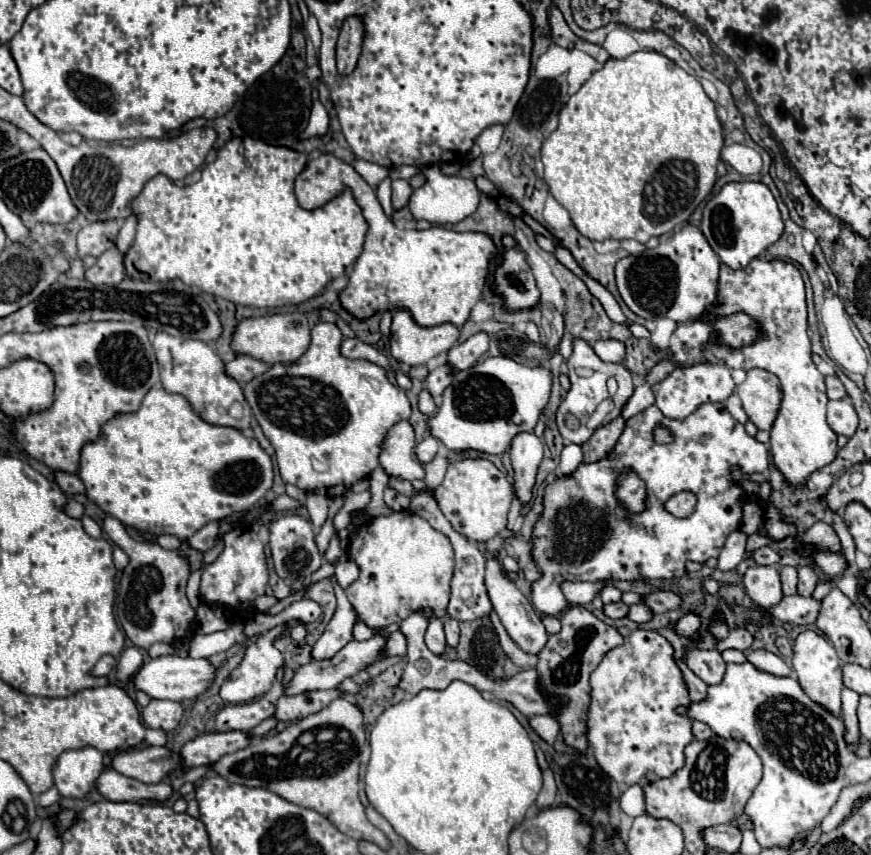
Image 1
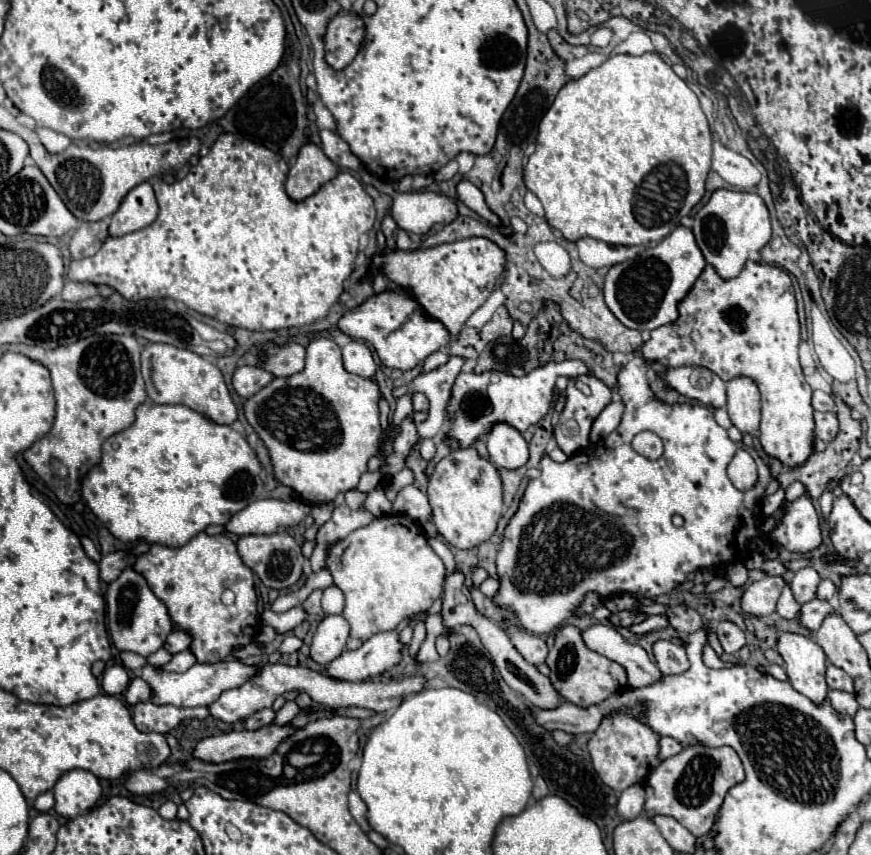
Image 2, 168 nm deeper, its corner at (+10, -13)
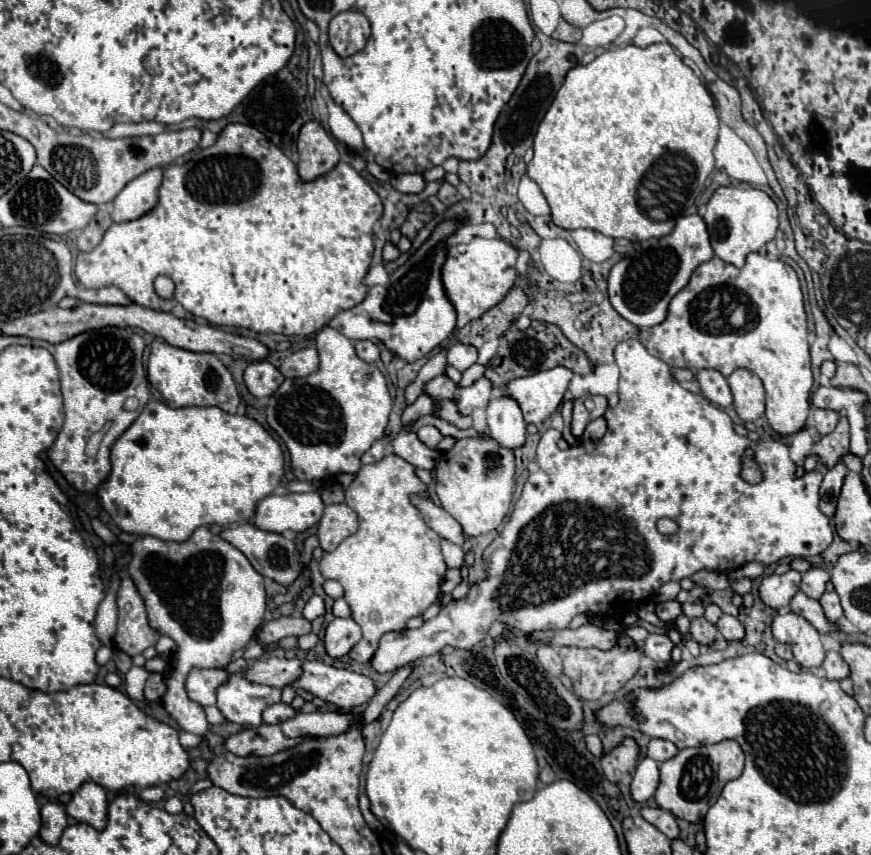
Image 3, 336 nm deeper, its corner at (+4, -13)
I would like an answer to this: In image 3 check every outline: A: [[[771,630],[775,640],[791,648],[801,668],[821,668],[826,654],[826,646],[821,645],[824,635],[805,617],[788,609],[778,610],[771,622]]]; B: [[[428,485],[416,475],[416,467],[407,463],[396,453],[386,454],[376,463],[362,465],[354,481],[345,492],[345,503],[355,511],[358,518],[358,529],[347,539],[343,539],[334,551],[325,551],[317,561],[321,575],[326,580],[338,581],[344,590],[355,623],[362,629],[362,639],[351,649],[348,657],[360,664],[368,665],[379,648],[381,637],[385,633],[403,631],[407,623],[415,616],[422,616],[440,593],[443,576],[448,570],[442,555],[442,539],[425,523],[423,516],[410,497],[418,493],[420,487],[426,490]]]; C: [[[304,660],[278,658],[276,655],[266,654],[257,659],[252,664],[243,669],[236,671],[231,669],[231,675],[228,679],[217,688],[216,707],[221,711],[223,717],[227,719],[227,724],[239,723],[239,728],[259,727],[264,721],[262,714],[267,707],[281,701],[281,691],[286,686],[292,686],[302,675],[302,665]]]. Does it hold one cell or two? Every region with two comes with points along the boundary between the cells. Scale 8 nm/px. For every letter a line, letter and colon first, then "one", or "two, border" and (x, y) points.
A: one
B: one
C: two, border (246, 674), (247, 678), (255, 682), (282, 689)

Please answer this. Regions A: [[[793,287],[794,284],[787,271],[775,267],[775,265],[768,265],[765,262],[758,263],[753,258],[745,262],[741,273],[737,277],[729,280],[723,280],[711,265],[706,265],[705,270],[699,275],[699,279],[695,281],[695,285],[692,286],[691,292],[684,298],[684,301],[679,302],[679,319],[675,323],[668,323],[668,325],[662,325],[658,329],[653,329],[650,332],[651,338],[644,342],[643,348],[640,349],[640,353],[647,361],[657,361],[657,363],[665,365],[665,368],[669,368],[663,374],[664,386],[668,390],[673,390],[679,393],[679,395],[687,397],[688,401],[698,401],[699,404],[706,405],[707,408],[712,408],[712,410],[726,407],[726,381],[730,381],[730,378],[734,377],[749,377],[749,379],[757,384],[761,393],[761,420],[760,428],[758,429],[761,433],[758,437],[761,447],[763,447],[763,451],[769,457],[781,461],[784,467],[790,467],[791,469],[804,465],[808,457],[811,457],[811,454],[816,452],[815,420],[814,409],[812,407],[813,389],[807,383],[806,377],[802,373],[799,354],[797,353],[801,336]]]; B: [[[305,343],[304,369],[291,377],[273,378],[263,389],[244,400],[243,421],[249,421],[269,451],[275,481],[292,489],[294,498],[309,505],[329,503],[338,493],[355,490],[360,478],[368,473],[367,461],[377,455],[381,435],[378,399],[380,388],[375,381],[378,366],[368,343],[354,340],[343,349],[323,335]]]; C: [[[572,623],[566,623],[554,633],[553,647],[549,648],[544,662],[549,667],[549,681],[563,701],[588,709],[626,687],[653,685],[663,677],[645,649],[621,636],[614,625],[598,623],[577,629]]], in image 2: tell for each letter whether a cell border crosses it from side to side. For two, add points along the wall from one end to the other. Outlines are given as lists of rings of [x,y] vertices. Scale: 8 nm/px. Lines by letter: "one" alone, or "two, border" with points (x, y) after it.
A: two, border (669, 368), (696, 364), (708, 368), (725, 382)
B: two, border (341, 348), (342, 365), (349, 372), (374, 381)
C: two, border (583, 627), (581, 630), (583, 642), (589, 648), (617, 662), (626, 672), (629, 686)

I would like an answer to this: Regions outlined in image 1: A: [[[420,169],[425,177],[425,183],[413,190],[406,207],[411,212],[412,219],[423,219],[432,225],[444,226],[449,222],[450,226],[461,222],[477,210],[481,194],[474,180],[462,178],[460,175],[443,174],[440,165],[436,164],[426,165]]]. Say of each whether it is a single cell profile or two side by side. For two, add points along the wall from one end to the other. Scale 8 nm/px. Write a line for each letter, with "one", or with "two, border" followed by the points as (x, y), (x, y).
A: one

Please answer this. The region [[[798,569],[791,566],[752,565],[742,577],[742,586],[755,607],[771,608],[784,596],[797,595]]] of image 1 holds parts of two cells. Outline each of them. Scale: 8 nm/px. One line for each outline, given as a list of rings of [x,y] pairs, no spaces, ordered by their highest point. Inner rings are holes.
[[[752,565],[742,577],[742,586],[755,607],[771,608],[784,597],[779,566]]]
[[[782,566],[780,569],[780,577],[782,583],[782,593],[784,596],[797,595],[798,585],[798,569],[791,566]]]

